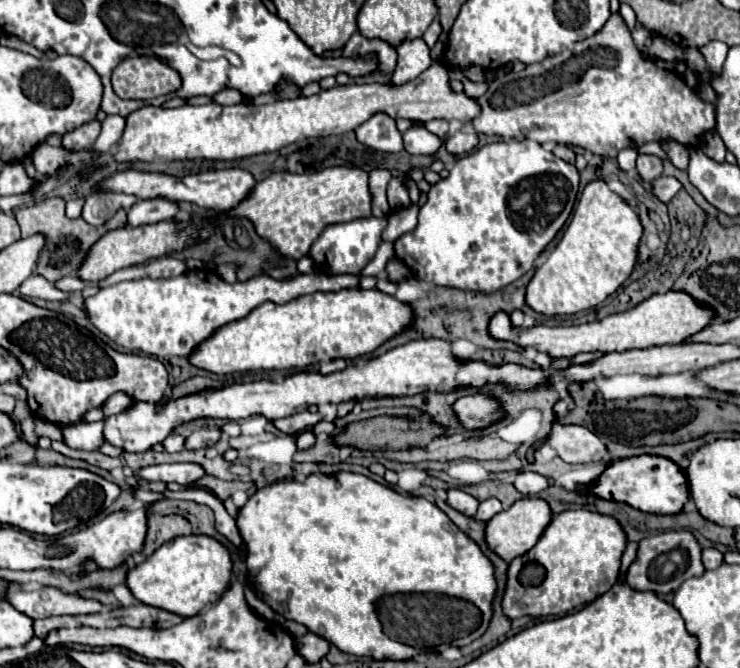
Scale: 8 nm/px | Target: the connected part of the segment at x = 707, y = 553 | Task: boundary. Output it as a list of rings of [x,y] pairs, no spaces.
[[[704,548],[702,550],[702,564],[704,564],[704,568],[712,570],[712,568],[718,568],[722,562],[724,562],[724,558],[722,558],[722,554],[716,548]]]

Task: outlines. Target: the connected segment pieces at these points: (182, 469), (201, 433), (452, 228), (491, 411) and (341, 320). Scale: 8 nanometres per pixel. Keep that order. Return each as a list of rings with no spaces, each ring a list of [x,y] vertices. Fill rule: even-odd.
[[[178,462],[178,464],[156,464],[156,466],[146,466],[140,470],[140,478],[150,482],[150,480],[160,480],[160,482],[178,482],[182,486],[188,486],[196,480],[200,480],[206,474],[206,470],[200,464],[194,462]]]
[[[200,428],[196,432],[192,432],[186,440],[186,448],[188,450],[196,450],[196,448],[210,448],[220,440],[222,430],[220,428]]]
[[[500,140],[500,142],[492,142],[492,144],[486,144],[486,146],[480,146],[474,152],[458,158],[456,164],[452,166],[450,174],[430,188],[428,200],[420,208],[416,228],[412,232],[406,232],[404,236],[400,236],[400,240],[394,242],[394,256],[398,260],[402,260],[406,264],[406,268],[410,268],[410,272],[418,280],[428,280],[428,282],[434,282],[434,284],[446,286],[446,288],[474,290],[474,292],[492,294],[492,292],[496,292],[496,290],[512,284],[514,280],[522,278],[532,268],[534,260],[542,254],[542,250],[550,244],[550,240],[558,234],[558,230],[564,226],[564,222],[568,220],[568,216],[570,216],[570,212],[574,208],[576,194],[578,194],[578,180],[580,180],[580,176],[578,176],[578,170],[576,170],[574,164],[564,162],[562,158],[554,156],[550,150],[546,150],[544,146],[540,146],[534,140]]]
[[[482,392],[476,396],[458,398],[454,402],[454,410],[468,430],[484,428],[484,426],[500,420],[500,416],[502,416],[500,404]]]
[[[350,288],[340,292],[314,292],[306,296],[298,296],[286,304],[264,302],[254,308],[246,318],[230,322],[222,326],[212,338],[200,344],[200,348],[190,356],[190,362],[202,370],[214,374],[232,374],[246,370],[290,370],[290,368],[306,368],[310,364],[334,360],[334,358],[356,358],[374,352],[384,340],[390,340],[412,320],[412,308],[406,302],[396,300],[390,294],[380,292],[378,288],[362,290]]]

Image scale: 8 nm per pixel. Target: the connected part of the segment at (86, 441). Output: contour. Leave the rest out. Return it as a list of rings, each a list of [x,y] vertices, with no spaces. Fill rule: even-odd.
[[[103,421],[99,422],[76,422],[70,424],[62,434],[64,434],[64,442],[72,448],[80,448],[80,450],[98,450],[100,444],[104,442],[103,438]]]

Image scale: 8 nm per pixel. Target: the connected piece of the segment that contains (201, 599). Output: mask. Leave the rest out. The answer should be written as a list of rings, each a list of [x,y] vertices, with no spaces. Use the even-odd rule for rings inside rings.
[[[182,536],[162,544],[150,558],[128,570],[126,584],[138,602],[190,618],[222,596],[228,588],[230,572],[230,554],[218,540],[210,536]]]

